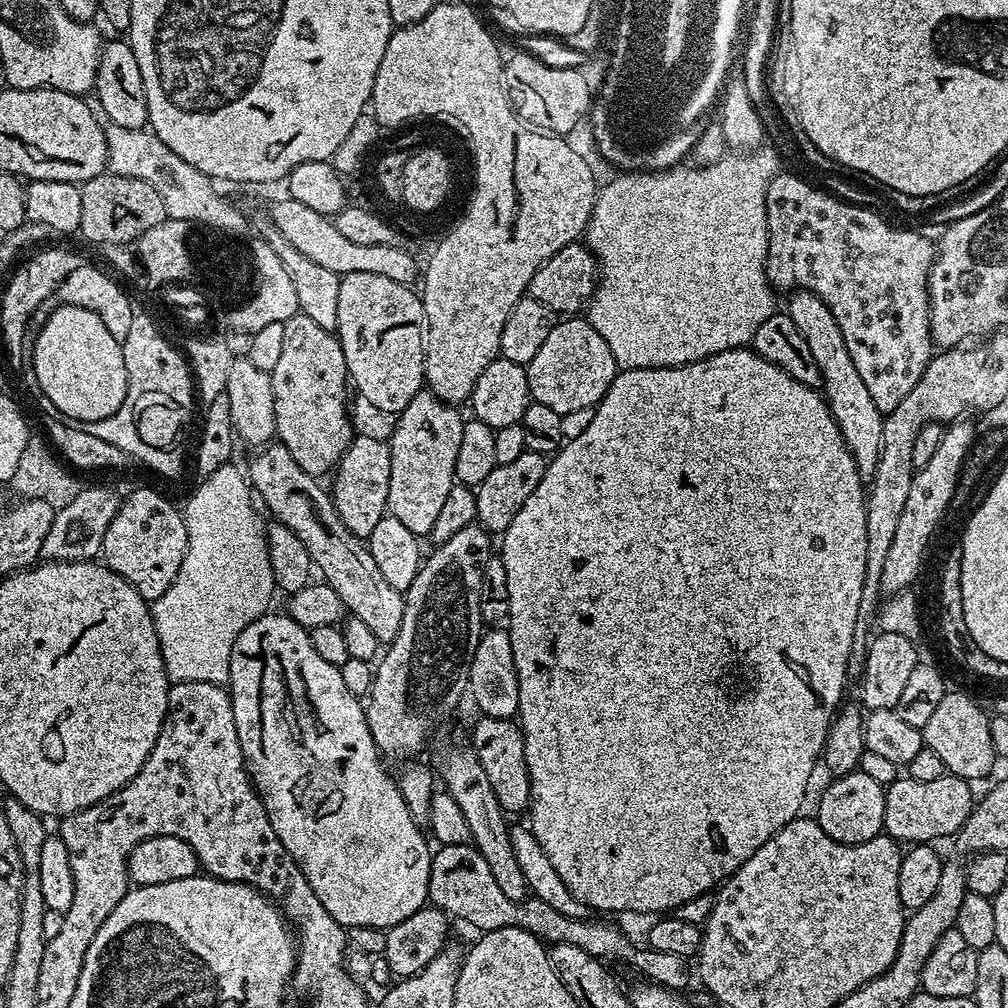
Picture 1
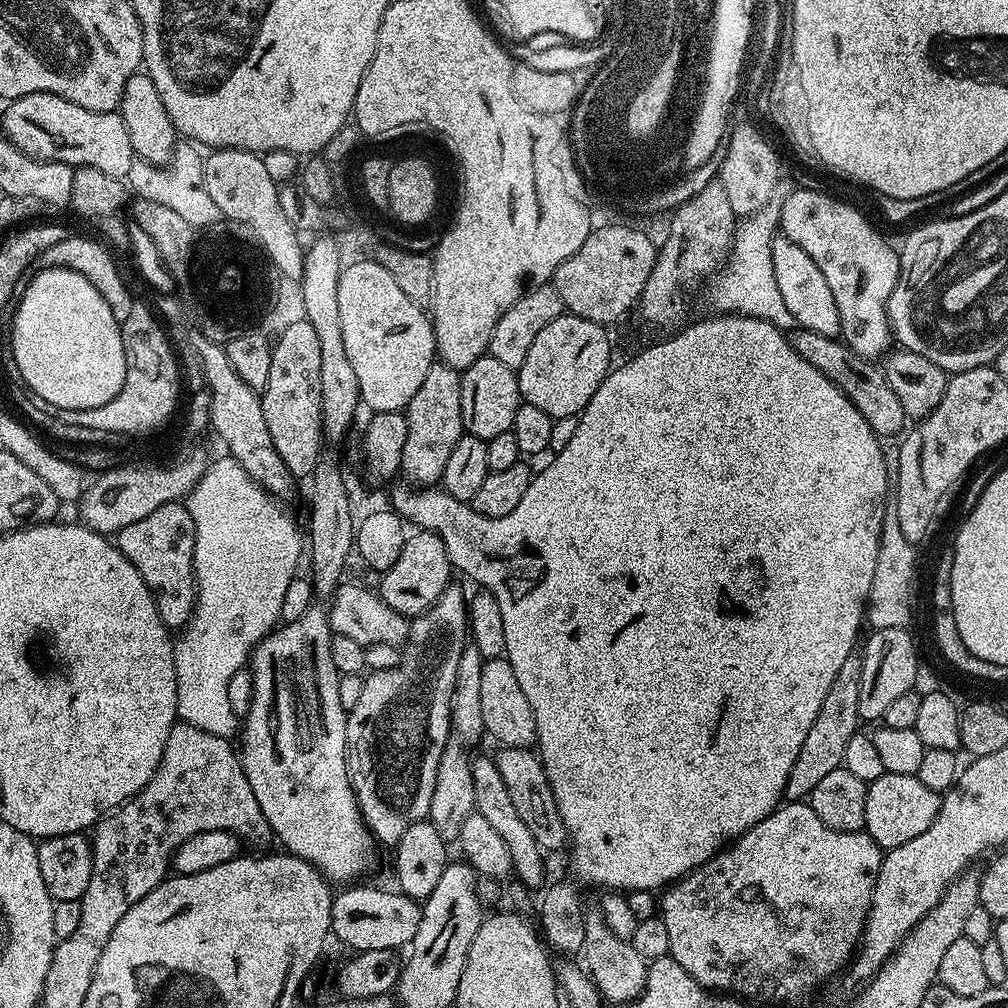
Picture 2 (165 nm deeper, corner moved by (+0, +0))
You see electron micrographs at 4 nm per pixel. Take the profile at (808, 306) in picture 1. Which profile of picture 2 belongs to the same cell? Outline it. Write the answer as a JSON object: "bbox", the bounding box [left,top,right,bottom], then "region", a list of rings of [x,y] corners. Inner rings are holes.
{"bbox":[772,234,840,336],"region":[[[777,234],[772,238],[772,261],[774,262],[774,282],[778,282],[778,290],[786,302],[790,314],[794,314],[797,325],[806,330],[814,330],[814,334],[840,336],[840,319],[838,306],[834,302],[834,294],[830,294],[830,286],[822,270],[814,263],[814,258],[802,250],[802,246],[794,246],[790,238]]]}

